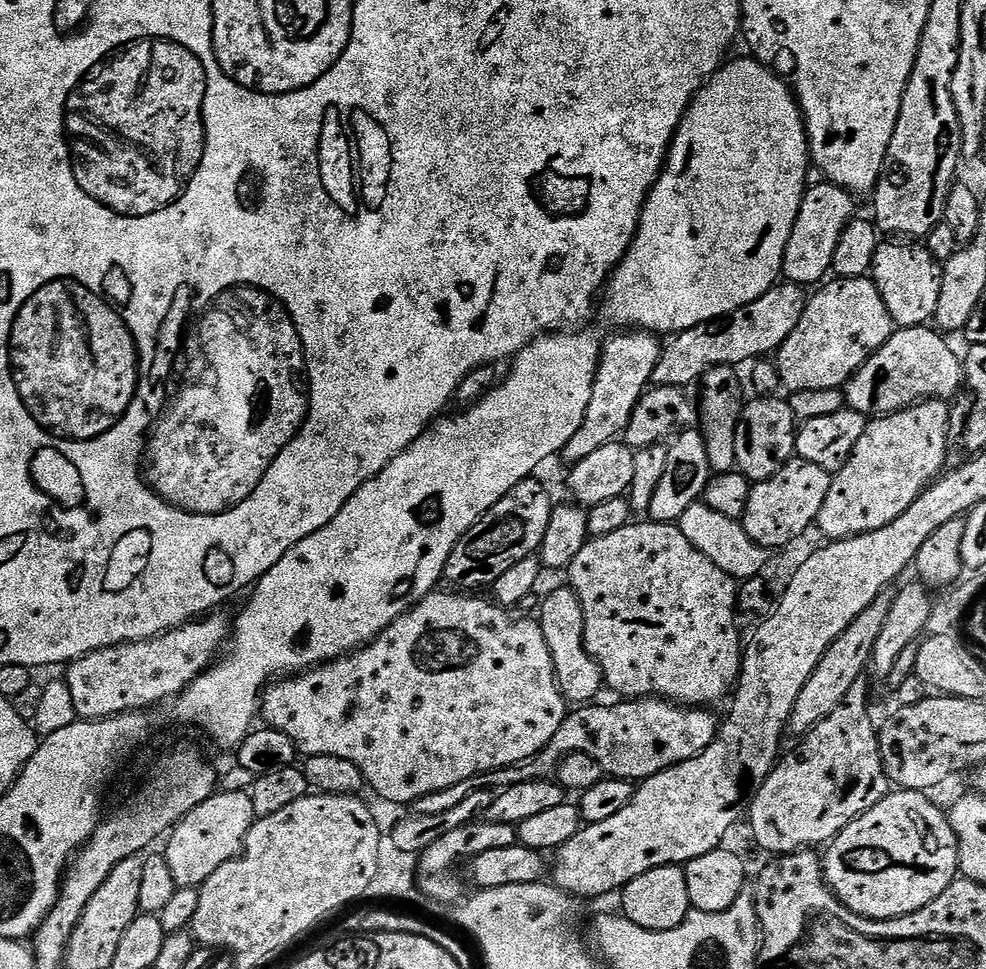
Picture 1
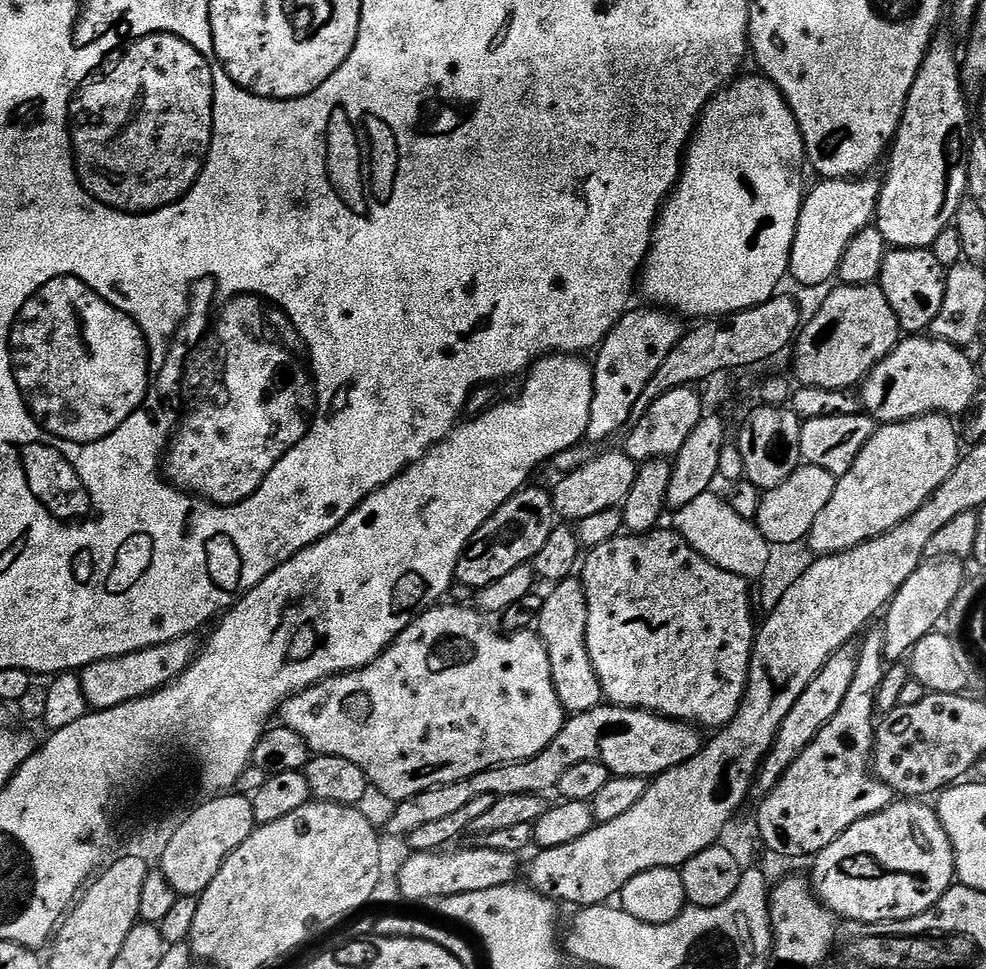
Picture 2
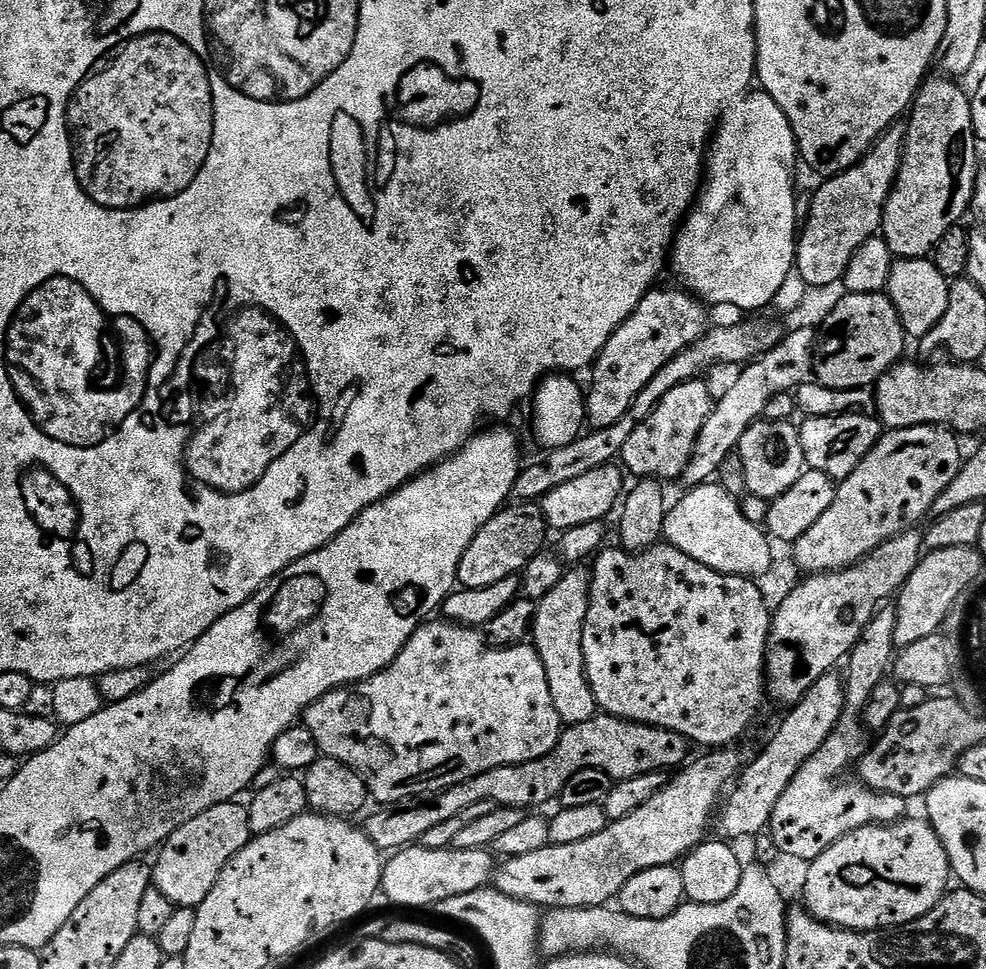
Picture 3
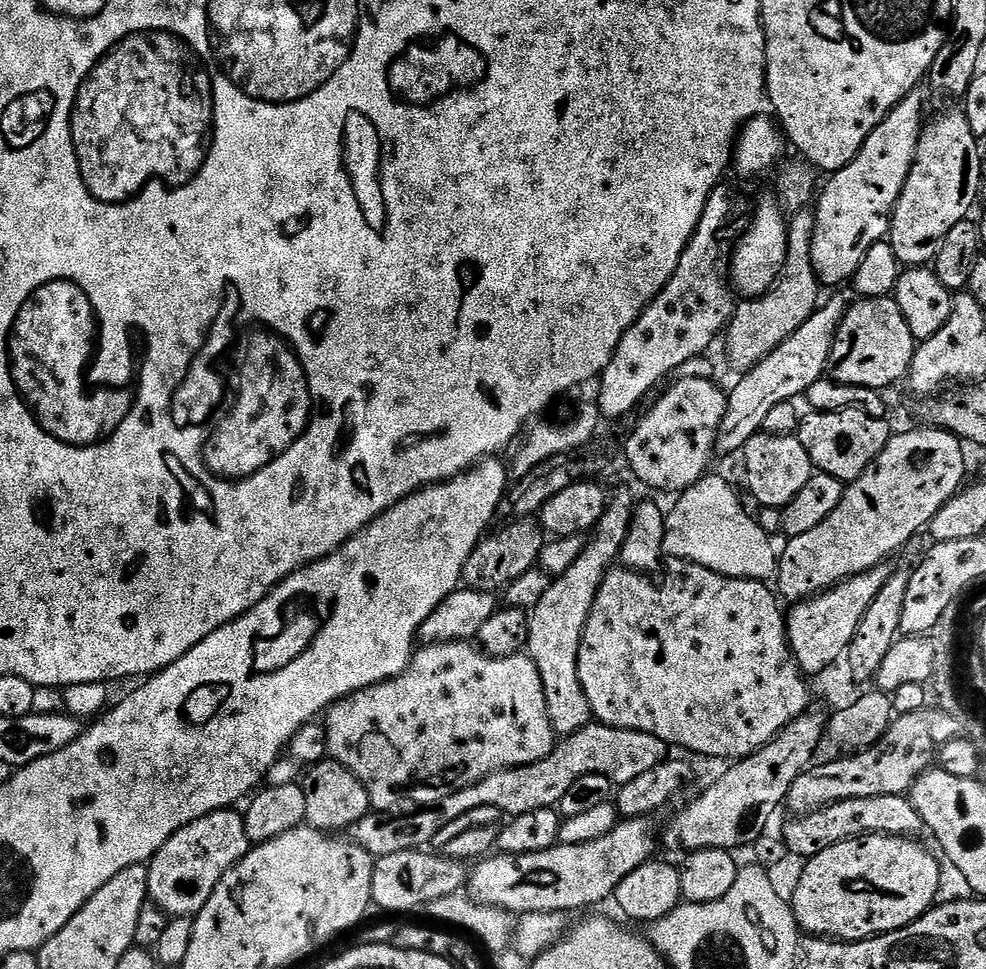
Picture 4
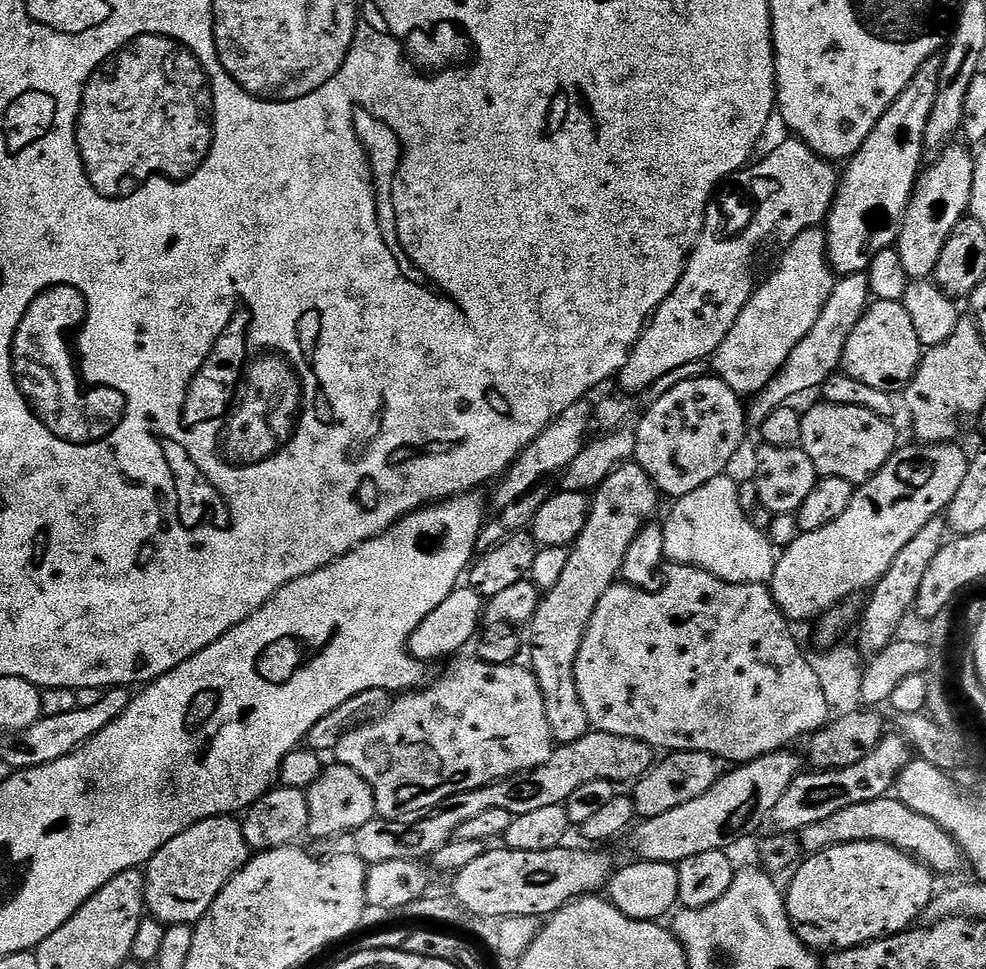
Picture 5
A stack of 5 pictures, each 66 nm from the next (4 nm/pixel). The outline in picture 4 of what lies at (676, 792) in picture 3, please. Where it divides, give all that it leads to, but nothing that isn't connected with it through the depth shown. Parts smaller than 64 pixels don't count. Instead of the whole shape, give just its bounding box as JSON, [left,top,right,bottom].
[466,819,658,914]

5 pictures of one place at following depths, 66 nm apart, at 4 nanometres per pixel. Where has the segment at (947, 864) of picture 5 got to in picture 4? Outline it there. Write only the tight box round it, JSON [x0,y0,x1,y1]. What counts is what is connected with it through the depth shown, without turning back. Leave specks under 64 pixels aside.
[782,795,925,858]

